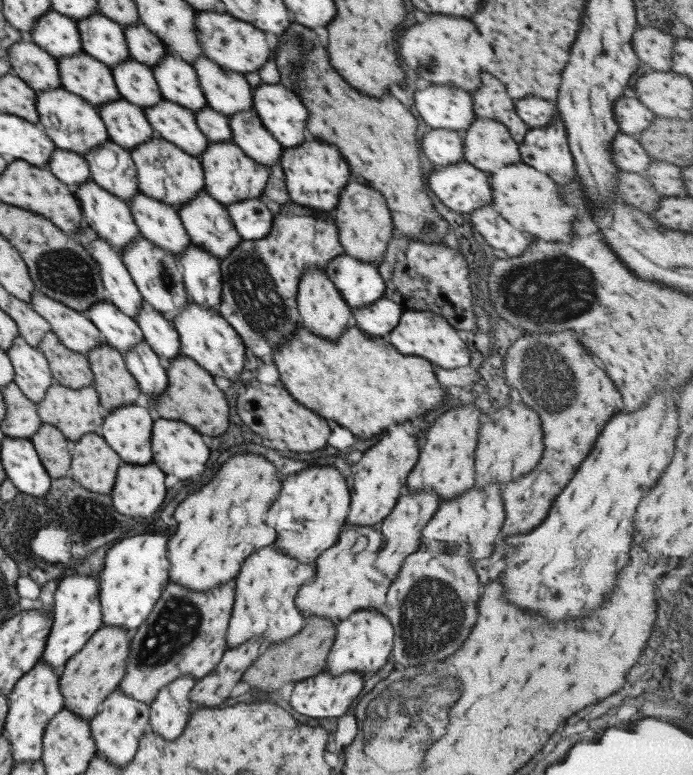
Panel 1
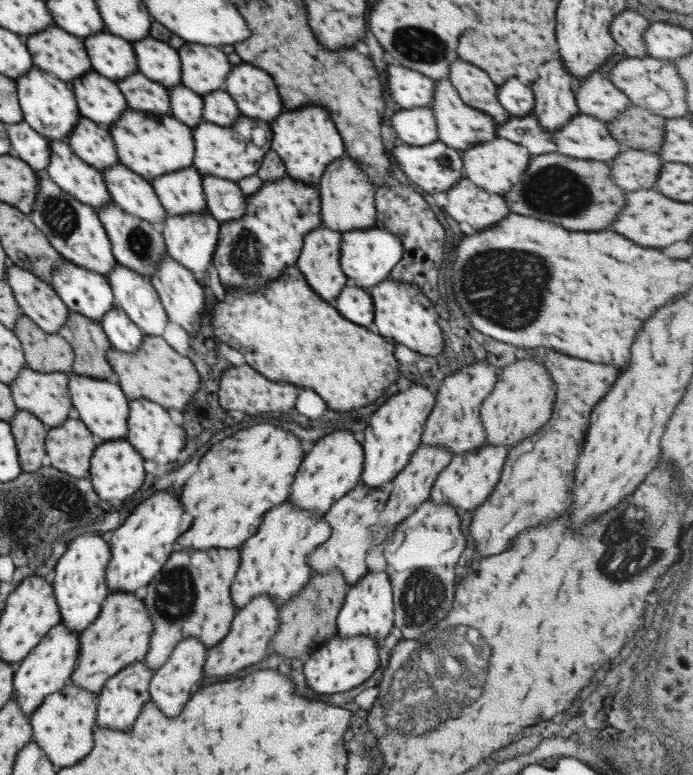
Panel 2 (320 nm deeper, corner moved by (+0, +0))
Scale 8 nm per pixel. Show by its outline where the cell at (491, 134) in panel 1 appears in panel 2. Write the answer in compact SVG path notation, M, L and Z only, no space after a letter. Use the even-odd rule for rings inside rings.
M448 78L434 81L434 93L430 104L436 122L438 140L449 148L462 152L471 145L481 144L497 137L497 122L491 116L463 104Z

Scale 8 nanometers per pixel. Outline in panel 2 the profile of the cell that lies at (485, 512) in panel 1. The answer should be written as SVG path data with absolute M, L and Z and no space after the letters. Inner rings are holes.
M483 446L473 449L470 453L455 454L445 469L435 477L429 498L435 504L451 505L471 512L487 498L487 494L499 480L499 472L505 462L505 456L507 454L503 446Z

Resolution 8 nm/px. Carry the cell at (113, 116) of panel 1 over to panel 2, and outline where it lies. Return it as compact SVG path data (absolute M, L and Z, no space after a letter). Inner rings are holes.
M95 71L75 78L69 87L74 93L79 115L105 128L128 109L125 97L115 82Z

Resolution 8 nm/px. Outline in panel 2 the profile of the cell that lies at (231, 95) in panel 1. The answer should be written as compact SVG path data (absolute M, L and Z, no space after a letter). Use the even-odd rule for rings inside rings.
M184 43L177 50L180 62L180 84L202 97L214 90L223 90L224 80L231 65L221 48L203 44Z

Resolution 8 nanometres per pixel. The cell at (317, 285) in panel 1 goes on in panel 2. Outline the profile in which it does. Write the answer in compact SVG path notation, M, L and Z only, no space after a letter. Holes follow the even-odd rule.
M323 226L310 230L302 240L295 266L309 288L325 302L338 296L347 279L339 264L341 233Z

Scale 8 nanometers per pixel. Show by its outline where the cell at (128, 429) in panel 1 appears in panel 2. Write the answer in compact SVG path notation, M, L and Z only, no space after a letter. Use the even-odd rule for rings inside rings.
M73 372L68 375L68 393L72 407L78 412L78 419L97 441L110 441L125 438L127 434L127 401L116 381L79 377Z

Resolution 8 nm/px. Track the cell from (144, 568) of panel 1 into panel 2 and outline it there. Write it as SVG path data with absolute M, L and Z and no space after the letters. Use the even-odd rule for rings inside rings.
M173 489L155 492L141 504L133 508L133 512L125 518L124 522L107 537L110 544L110 559L105 567L105 582L108 592L141 593L143 587L155 573L159 572L167 560L173 544L179 534L183 534L191 526L191 516L183 512L179 496L173 494Z

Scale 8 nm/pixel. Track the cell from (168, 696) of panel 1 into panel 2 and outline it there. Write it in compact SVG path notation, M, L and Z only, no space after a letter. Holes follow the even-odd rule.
M184 638L175 645L167 660L154 670L148 686L149 698L165 716L179 714L183 704L189 700L191 688L195 686L197 680L201 680L206 651L207 648L203 648L203 644L197 638Z

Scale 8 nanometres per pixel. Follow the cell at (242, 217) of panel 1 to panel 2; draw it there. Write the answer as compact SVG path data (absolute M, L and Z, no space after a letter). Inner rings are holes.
M200 175L206 210L218 222L237 220L246 209L246 197L237 182L216 176Z

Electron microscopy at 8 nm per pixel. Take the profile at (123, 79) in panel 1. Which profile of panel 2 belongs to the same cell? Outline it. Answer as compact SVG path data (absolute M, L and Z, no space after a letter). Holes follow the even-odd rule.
M107 30L96 33L82 40L93 71L117 82L138 70L131 44Z

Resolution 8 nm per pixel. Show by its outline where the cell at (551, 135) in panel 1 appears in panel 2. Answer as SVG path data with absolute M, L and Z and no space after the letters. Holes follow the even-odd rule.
M555 58L537 70L535 86L531 86L535 96L532 112L547 132L561 128L570 116L579 114L571 82L577 80L573 80Z

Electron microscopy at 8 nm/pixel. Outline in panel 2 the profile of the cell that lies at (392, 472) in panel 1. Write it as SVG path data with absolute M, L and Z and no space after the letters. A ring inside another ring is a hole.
M411 383L405 390L393 393L375 411L363 430L363 474L361 484L371 488L389 485L389 480L406 466L421 443L423 425L434 405L432 392L422 384Z

